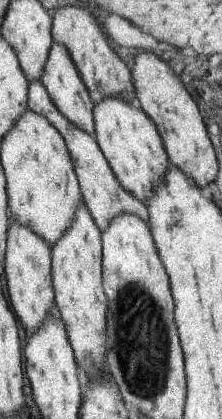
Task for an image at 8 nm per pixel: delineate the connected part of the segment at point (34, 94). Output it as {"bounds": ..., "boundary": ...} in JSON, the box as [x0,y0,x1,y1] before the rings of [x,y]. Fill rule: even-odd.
{"bounds":[30,81,150,231],"boundary":[[[32,81],[31,83],[30,110],[35,114],[45,117],[47,122],[53,124],[59,131],[59,134],[62,134],[62,137],[66,139],[66,145],[69,147],[70,154],[73,156],[74,169],[77,171],[78,181],[82,189],[82,200],[99,228],[105,231],[110,225],[110,222],[121,213],[137,215],[150,226],[149,208],[118,181],[116,174],[110,166],[109,160],[102,153],[102,149],[95,138],[89,133],[73,126],[57,110],[57,107],[51,102],[47,89],[42,85],[41,81]]]}

